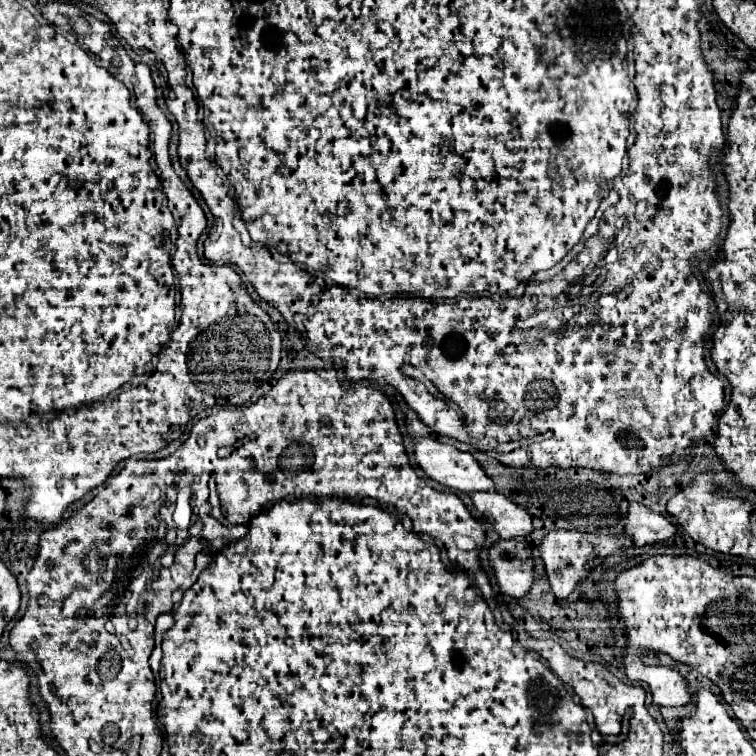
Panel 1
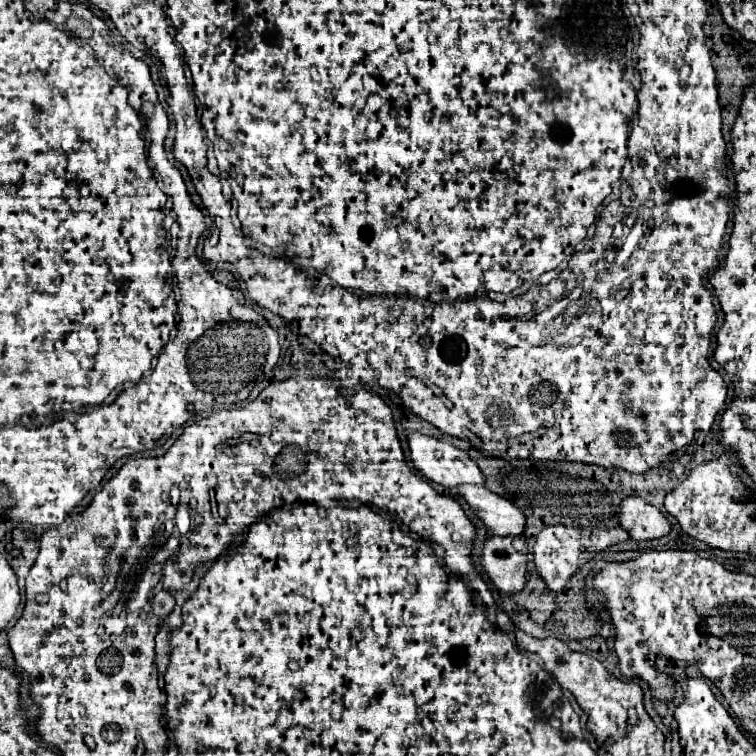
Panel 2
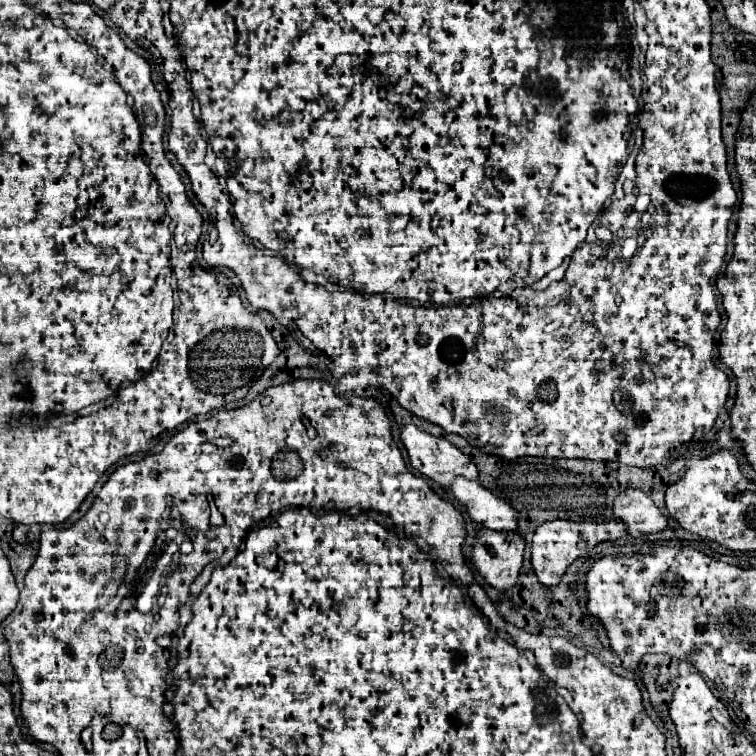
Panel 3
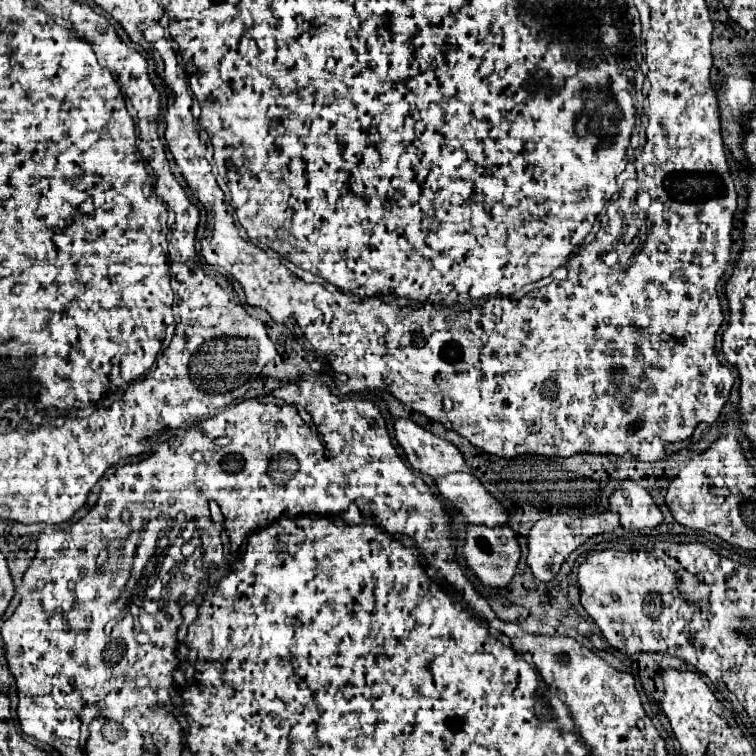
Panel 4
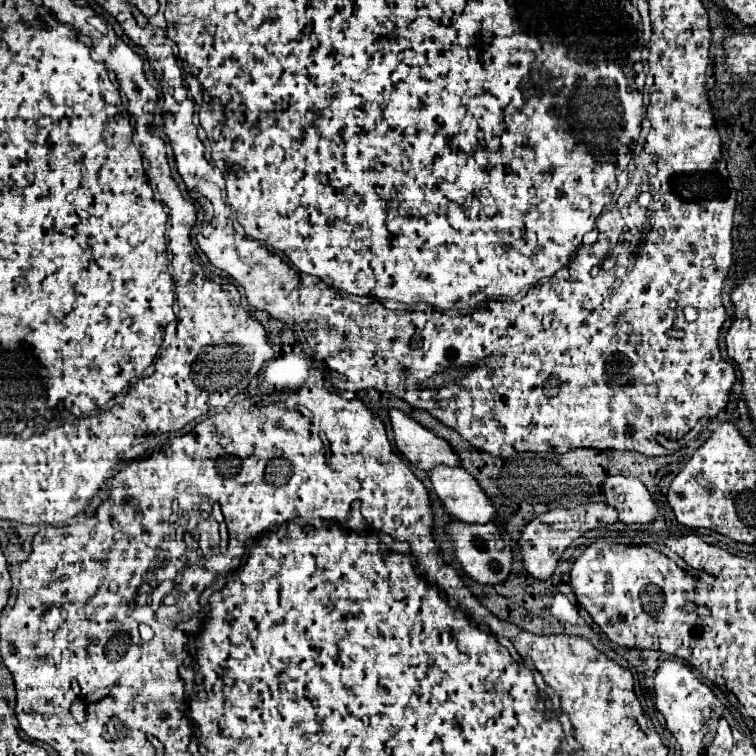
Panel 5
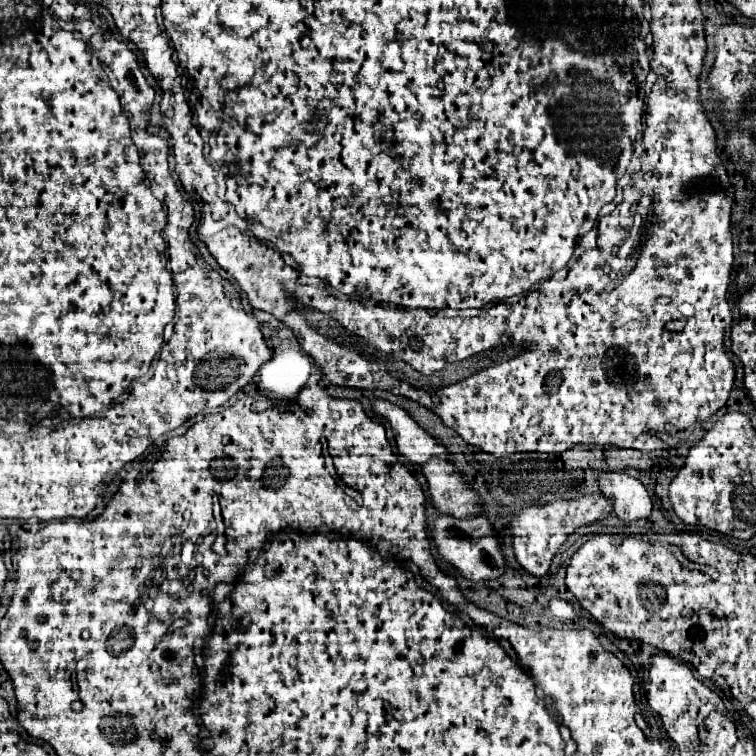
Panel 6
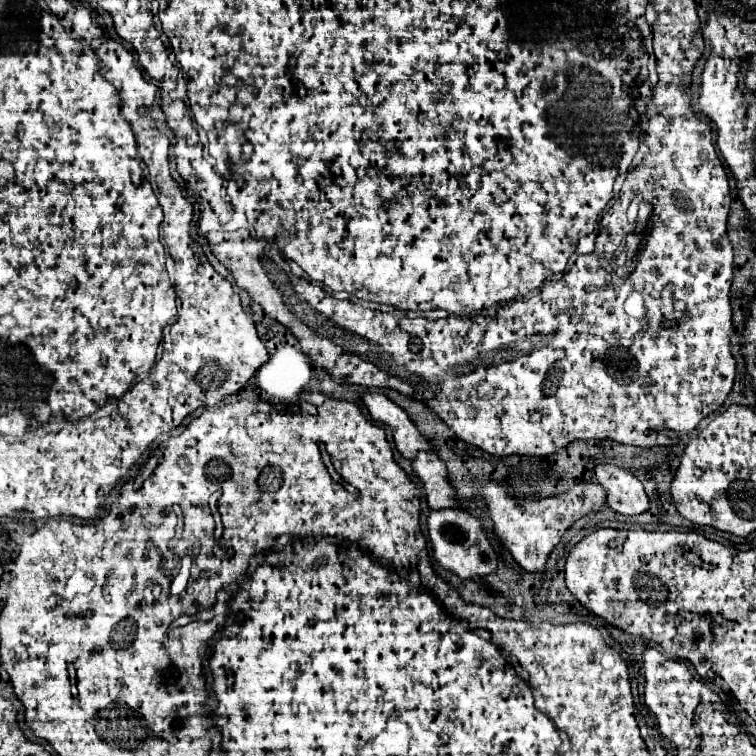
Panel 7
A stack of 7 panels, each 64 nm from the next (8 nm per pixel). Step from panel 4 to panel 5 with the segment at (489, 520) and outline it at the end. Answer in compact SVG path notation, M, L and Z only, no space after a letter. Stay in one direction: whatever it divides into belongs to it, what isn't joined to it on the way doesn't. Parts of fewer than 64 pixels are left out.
M438 464L428 472L428 476L436 496L450 516L478 524L486 524L494 518L494 506L466 470Z

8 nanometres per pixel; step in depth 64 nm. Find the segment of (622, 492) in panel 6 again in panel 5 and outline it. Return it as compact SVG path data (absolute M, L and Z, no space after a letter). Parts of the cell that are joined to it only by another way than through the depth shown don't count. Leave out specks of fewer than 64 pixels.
M608 476L604 480L606 502L618 510L618 520L624 524L648 524L658 518L646 486L632 476Z

